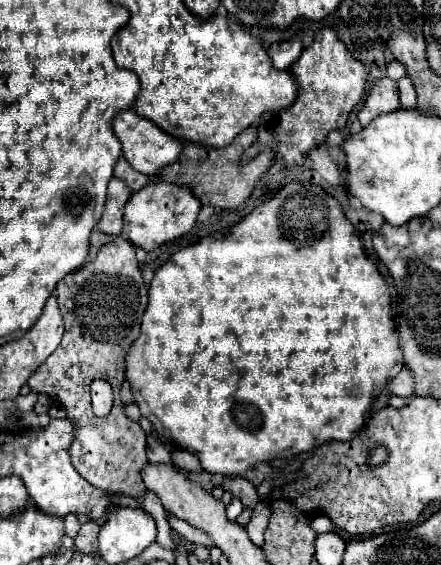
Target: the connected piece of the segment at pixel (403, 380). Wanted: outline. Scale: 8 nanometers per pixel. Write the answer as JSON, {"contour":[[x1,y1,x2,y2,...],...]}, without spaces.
{"contour":[[402,368,400,374,388,382,388,386,394,396,402,396,402,398,414,396,414,378,406,368]]}

